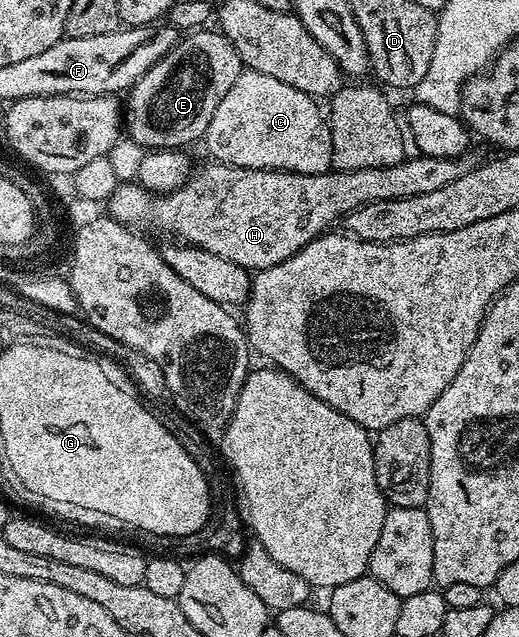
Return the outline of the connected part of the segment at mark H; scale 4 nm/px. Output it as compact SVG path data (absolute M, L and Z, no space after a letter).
M420 154L406 158L395 166L368 168L367 170L351 170L338 172L330 170L314 176L284 171L265 171L263 169L237 168L209 162L206 168L192 173L181 187L171 191L154 194L137 182L121 182L107 201L108 215L118 220L125 227L134 230L149 228L153 232L166 232L169 238L176 238L183 244L194 244L196 248L207 250L219 258L227 258L227 262L235 262L250 270L270 268L287 258L291 258L303 246L311 243L316 236L322 235L334 227L333 224L346 214L354 212L359 206L370 204L376 200L394 200L395 198L411 198L415 194L431 194L431 190L455 182L455 178L463 178L471 169L476 168L479 160L473 154L456 156L455 158L431 158Z

